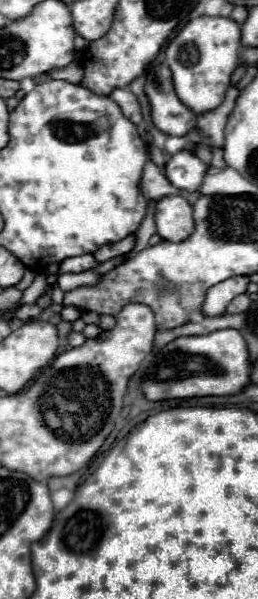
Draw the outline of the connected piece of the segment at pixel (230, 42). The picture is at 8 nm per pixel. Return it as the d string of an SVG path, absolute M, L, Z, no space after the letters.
M227 17L191 19L177 37L167 45L165 57L173 73L177 97L195 113L205 113L221 105L231 81L231 73L239 65L241 27Z

